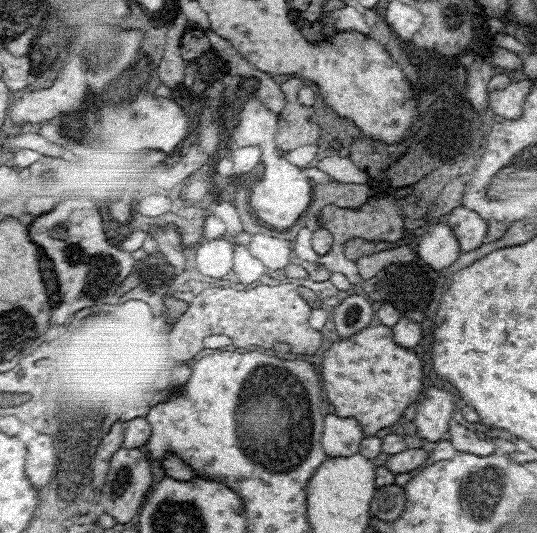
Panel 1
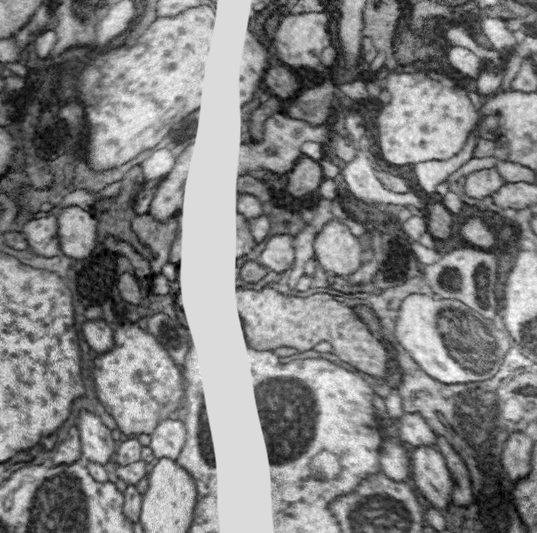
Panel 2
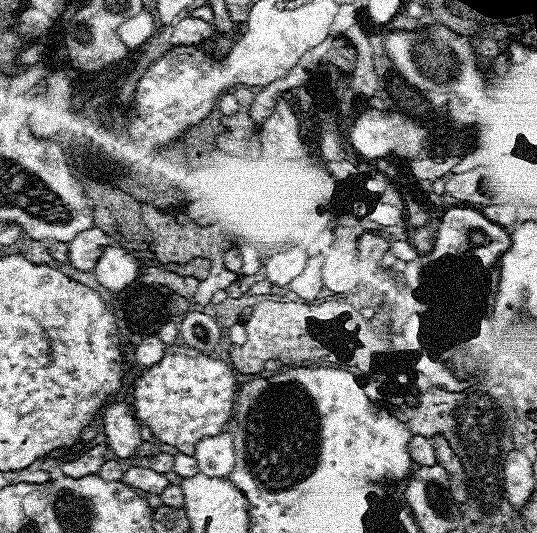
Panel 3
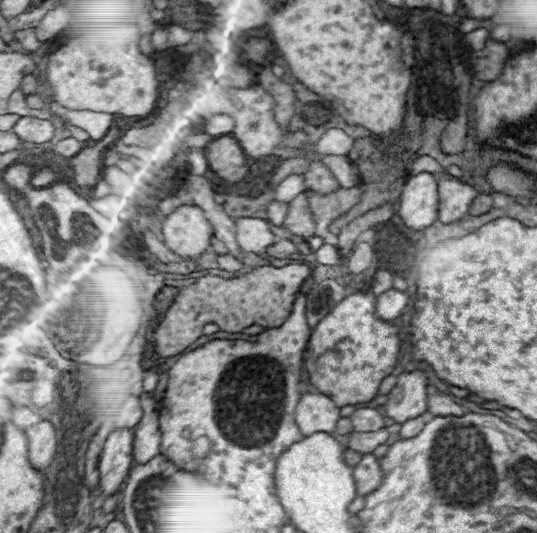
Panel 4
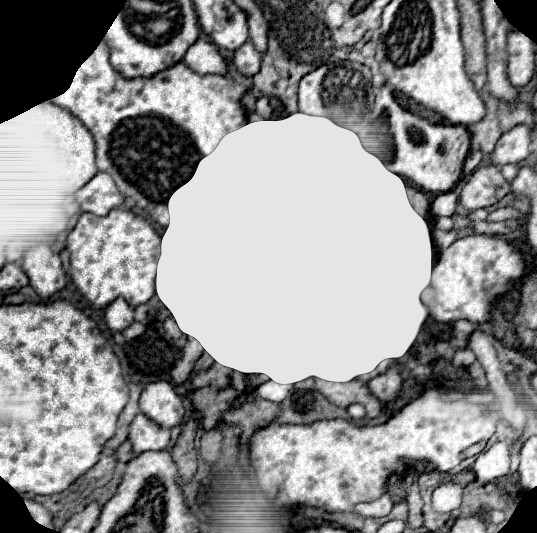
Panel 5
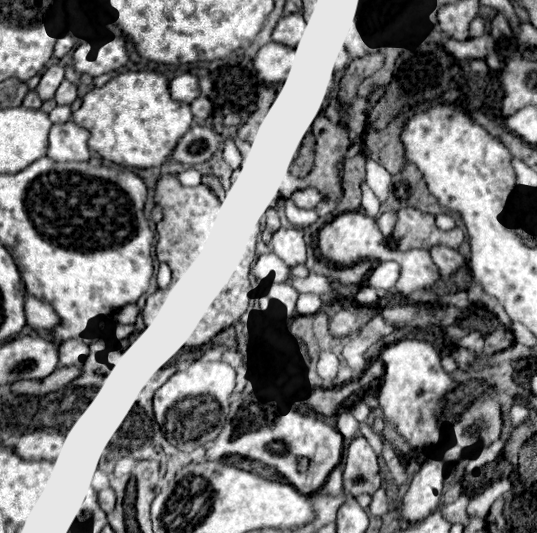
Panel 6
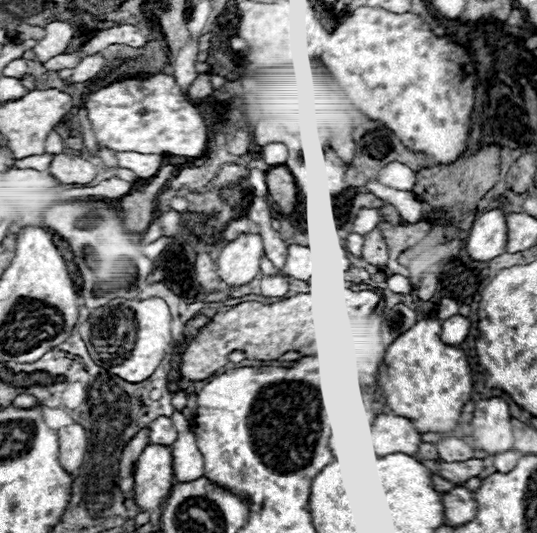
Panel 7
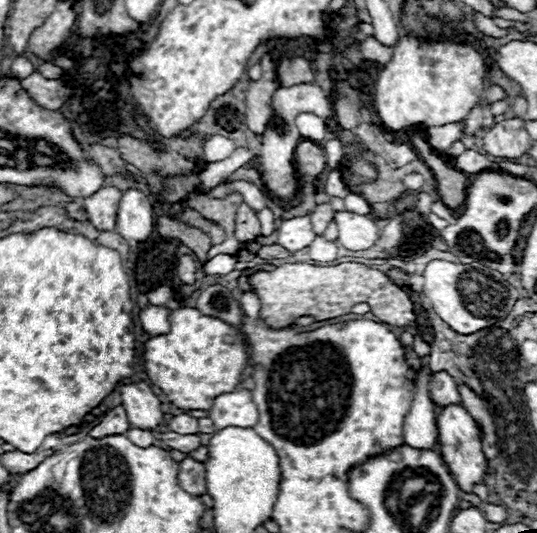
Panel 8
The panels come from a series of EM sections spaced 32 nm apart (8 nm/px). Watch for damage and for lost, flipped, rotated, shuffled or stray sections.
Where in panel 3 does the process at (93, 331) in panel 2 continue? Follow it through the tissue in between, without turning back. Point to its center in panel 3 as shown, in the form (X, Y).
(148, 354)

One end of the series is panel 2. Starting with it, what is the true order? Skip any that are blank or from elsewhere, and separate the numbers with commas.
2, 4, 7, 8, 5, 6, 1, 3

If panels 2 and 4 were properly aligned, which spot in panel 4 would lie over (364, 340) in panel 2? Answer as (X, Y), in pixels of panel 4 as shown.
(173, 323)

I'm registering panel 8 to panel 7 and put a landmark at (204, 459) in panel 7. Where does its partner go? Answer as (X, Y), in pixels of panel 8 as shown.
(403, 422)

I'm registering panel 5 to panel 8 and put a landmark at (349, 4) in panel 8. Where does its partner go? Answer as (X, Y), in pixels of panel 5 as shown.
(475, 388)

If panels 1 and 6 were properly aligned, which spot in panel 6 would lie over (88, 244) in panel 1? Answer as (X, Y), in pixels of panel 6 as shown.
(291, 431)

